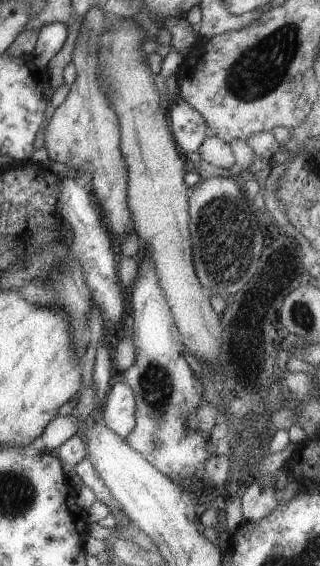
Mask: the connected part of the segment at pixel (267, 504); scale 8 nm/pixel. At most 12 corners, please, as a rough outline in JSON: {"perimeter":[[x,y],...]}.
{"perimeter":[[259,482],[240,496],[245,522],[271,514],[279,501]]}

